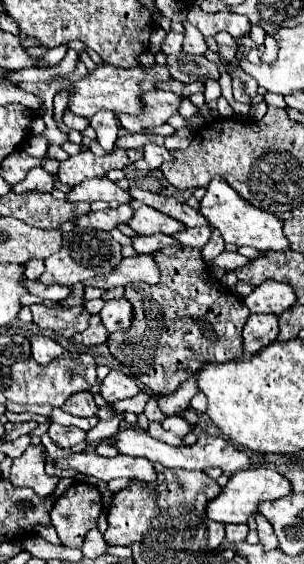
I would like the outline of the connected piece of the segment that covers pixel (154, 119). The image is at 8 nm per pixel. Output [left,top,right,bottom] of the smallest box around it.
[117,89,181,133]

